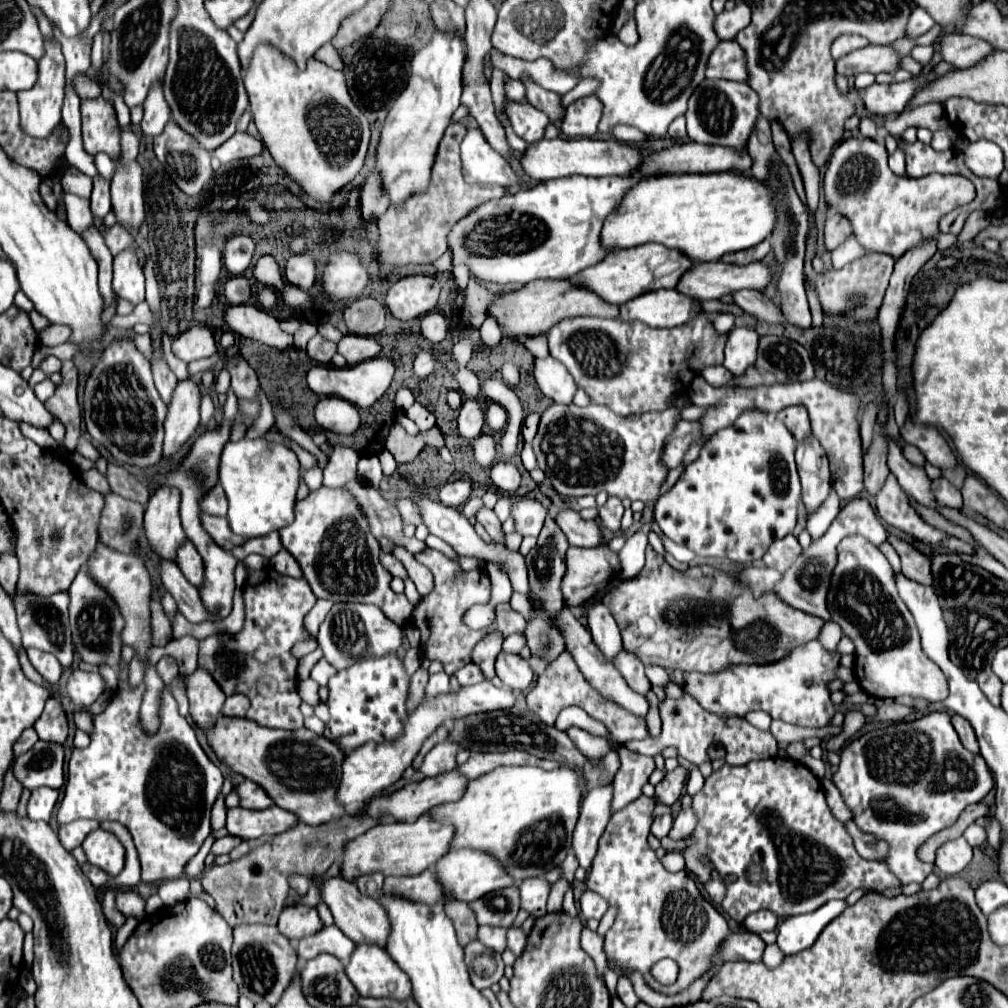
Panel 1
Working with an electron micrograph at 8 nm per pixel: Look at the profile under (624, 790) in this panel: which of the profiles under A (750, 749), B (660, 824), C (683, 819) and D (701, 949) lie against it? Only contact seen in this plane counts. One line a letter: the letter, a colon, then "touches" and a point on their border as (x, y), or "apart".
A: touches (636, 752)
B: apart
C: apart
D: touches (626, 804)

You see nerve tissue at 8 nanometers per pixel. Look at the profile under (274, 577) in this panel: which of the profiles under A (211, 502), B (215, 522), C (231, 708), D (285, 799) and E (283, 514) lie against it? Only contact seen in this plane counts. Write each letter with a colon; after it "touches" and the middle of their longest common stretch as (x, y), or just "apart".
A: apart
B: apart
C: touches (246, 697)
D: touches (271, 727)
E: apart

